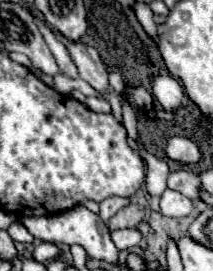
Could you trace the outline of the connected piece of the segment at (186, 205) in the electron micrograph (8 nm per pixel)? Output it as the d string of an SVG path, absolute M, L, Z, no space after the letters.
M167 189L161 195L161 213L167 217L185 217L193 211L193 201L189 197L183 197L181 193L175 193Z

